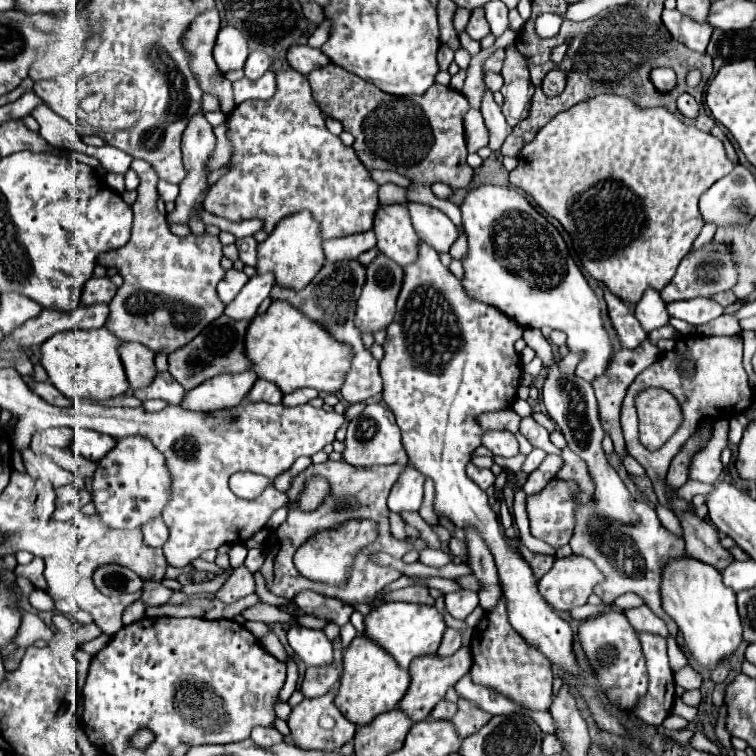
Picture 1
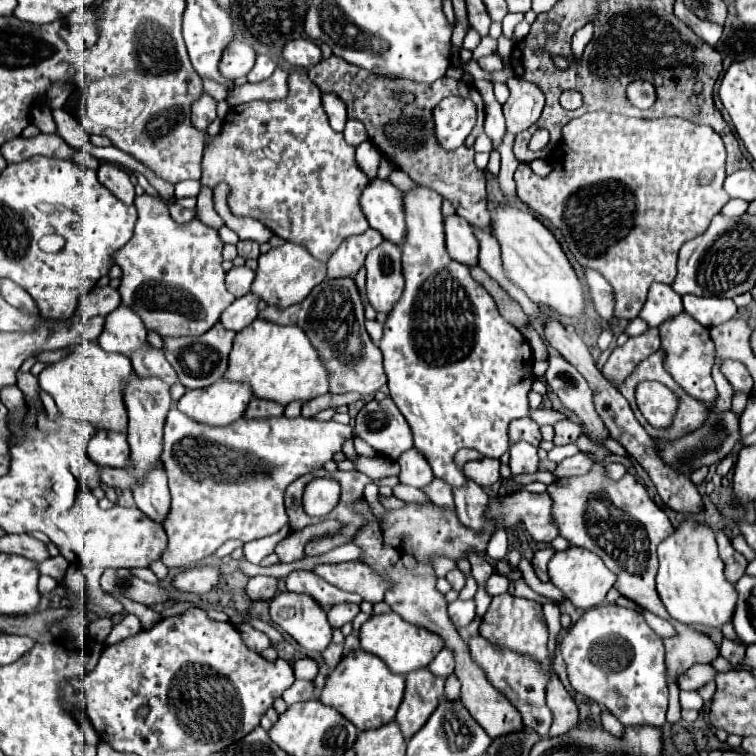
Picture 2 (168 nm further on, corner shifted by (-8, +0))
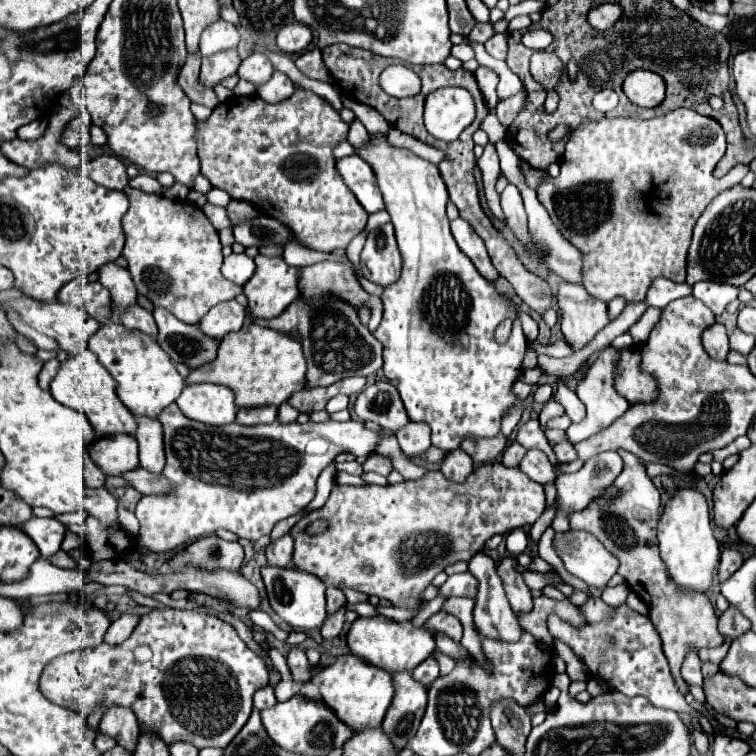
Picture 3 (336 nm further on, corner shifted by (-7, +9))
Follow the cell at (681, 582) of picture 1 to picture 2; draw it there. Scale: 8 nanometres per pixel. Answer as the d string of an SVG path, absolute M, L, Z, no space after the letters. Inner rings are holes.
M684 518L674 530L674 534L660 542L658 558L660 558L660 568L656 576L658 594L674 620L690 626L714 626L714 628L722 628L722 624L732 622L736 590L734 584L730 584L724 578L724 562L716 548L714 530L708 524Z

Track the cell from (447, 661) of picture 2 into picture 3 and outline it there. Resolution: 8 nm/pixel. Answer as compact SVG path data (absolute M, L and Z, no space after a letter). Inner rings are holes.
M433 655L427 657L421 665L417 665L413 669L413 677L417 677L417 681L421 681L425 685L431 685L439 677L439 663L437 663L437 659Z

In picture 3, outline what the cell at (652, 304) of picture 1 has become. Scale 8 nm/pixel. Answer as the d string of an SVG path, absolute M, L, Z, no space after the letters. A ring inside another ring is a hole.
M657 277L657 279L653 279L653 283L647 291L645 303L649 307L661 307L663 309L669 301L675 301L675 299L685 297L685 295L691 295L691 287L687 283L673 283L667 277Z

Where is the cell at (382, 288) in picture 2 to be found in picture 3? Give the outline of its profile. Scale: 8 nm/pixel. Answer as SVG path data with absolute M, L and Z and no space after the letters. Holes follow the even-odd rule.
M391 223L367 235L365 247L361 251L361 269L369 281L381 287L387 287L399 279L401 255L395 243Z

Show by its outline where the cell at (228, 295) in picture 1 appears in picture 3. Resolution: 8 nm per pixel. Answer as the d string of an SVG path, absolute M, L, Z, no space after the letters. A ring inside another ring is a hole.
M231 253L229 257L225 257L221 273L223 273L225 279L229 279L229 281L233 281L237 285L245 285L255 273L255 263L245 253L243 255Z

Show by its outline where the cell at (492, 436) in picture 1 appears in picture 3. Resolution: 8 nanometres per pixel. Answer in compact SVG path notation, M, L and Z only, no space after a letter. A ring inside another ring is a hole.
M529 449L523 457L523 461L519 463L519 469L541 485L555 481L555 471L553 471L551 461L547 459L545 453L539 453L539 449Z

